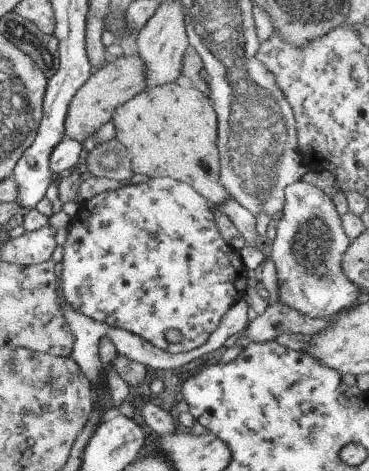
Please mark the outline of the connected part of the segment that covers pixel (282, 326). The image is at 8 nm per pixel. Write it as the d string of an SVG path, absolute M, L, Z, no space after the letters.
M278 301L266 307L260 316L250 316L243 330L250 342L262 344L275 341L280 334L302 334L309 337L318 334L330 324L328 319L311 319Z

